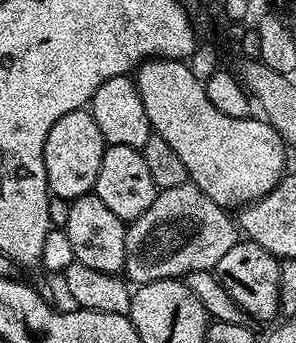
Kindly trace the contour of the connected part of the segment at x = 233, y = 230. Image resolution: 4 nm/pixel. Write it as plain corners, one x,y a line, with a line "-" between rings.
191,184
159,191
154,204
150,204
150,208
142,212
142,216
127,223
126,260
123,268
127,281
132,284
143,284
163,278
183,279
188,276
184,274
200,274
203,270
215,271
218,260
222,260
222,256
226,256
226,252
230,252
230,248
234,248
238,240
237,223
233,215
231,218
228,214
231,213
225,207
210,200
210,196
206,196

